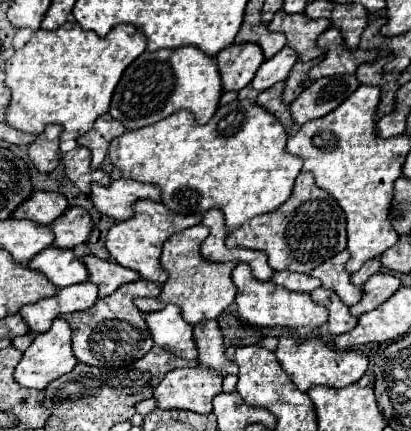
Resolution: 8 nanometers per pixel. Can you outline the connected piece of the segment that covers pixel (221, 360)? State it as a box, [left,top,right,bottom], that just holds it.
[194,320,238,374]

